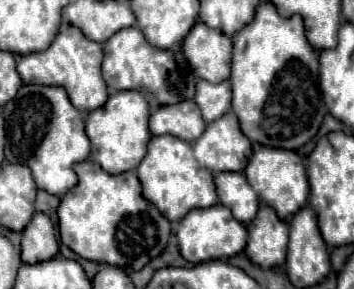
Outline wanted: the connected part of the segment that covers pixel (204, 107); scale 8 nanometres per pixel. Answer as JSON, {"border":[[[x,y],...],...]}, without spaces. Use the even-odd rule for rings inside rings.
{"border":[[[199,80],[195,102],[201,108],[205,122],[213,122],[215,118],[221,118],[223,114],[227,114],[227,110],[231,110],[231,84],[229,84],[229,80],[219,82],[219,84]]]}

